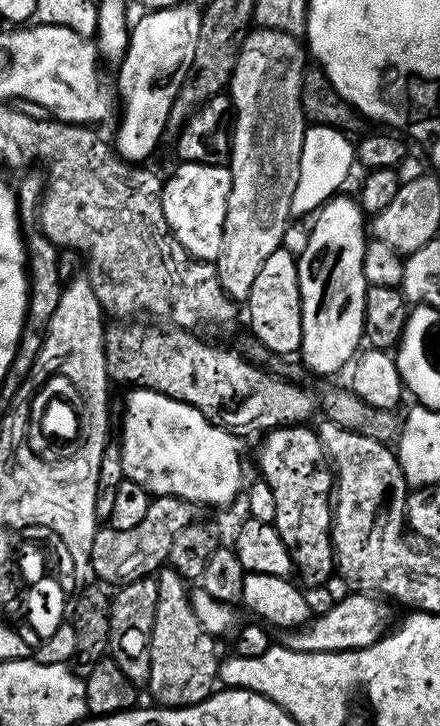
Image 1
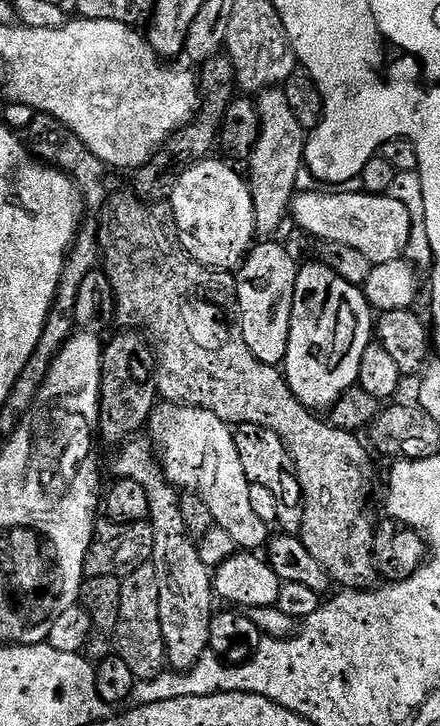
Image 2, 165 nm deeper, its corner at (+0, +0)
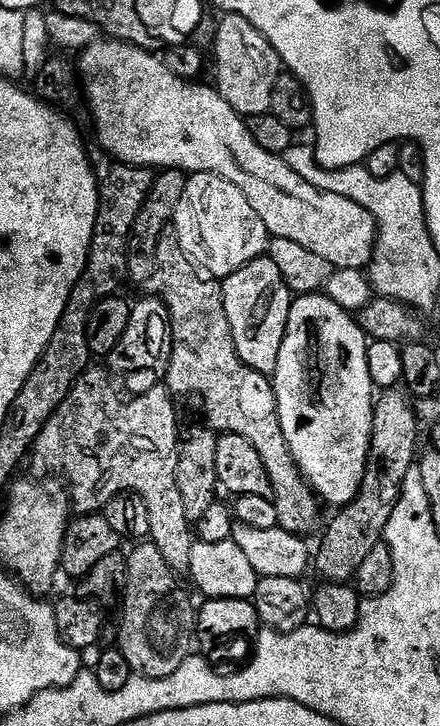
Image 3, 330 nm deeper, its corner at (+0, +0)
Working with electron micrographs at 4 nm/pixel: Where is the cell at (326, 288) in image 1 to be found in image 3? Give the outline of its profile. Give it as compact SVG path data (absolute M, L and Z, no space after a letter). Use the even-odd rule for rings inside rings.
M300 294L293 299L286 334L282 338L282 350L278 350L278 366L270 379L288 451L299 464L301 475L325 505L343 506L351 502L360 492L364 476L368 473L376 410L368 361L369 343L369 337L360 327L357 317L338 306L338 302L326 294Z

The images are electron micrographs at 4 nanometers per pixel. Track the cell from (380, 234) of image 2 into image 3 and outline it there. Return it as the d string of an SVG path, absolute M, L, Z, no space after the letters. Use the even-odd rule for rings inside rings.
M119 38L107 39L97 39L96 43L79 53L78 76L84 79L88 87L88 104L92 107L99 147L108 155L123 164L135 164L142 168L179 168L188 174L212 172L215 176L226 178L226 182L238 186L238 190L246 194L250 206L254 206L258 218L262 218L266 230L273 237L290 238L290 242L298 242L298 246L314 250L314 254L326 258L333 269L367 269L378 239L376 219L358 206L358 202L310 186L310 182L303 180L283 158L258 146L245 117L238 115L215 87L208 85L207 88L204 84L196 84L200 82L189 82L185 77L174 74L167 63L161 57L159 60L149 49L137 48Z

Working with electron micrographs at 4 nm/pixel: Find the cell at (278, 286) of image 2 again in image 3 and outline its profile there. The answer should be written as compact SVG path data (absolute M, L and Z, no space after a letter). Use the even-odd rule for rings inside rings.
M268 254L251 260L234 274L223 277L222 287L226 318L230 318L230 330L234 334L238 358L242 358L246 367L271 377L278 366L278 350L282 350L282 338L286 334L286 322L290 318L294 294L286 286L282 273Z

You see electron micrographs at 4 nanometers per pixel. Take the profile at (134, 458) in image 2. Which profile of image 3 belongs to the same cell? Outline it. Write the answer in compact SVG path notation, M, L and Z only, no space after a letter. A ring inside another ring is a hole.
M89 366L78 377L70 394L66 394L62 406L58 406L56 413L46 422L34 445L35 455L37 452L40 456L52 456L56 452L57 462L68 475L68 484L72 487L70 504L77 513L88 514L93 510L103 510L112 500L114 490L137 492L150 510L151 539L177 573L187 573L194 543L194 528L188 523L182 493L178 490L178 423L176 424L176 408L172 405L174 397L167 387L152 386L139 394L132 394L136 396L129 400L123 400L119 390L112 385L113 377L109 369L96 367Z

